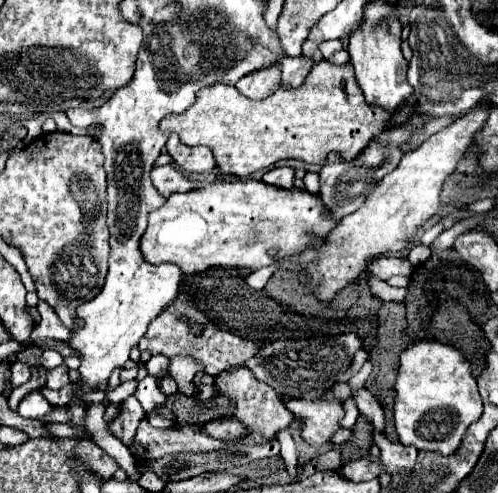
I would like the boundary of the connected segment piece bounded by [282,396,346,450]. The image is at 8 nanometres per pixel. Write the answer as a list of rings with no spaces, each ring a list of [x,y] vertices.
[[[290,396],[282,398],[286,408],[296,418],[302,418],[302,438],[314,446],[316,450],[326,450],[332,446],[332,436],[336,430],[340,430],[340,420],[344,418],[344,408],[338,400],[328,400],[328,398],[296,398],[290,400]]]

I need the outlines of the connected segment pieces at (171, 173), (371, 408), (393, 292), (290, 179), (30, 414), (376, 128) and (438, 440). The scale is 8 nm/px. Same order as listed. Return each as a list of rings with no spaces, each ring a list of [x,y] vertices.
[[[170,164],[152,168],[152,184],[162,192],[162,196],[170,196],[172,192],[190,192],[194,186],[190,180],[186,180],[178,170],[174,170]]]
[[[358,390],[356,392],[356,406],[360,410],[362,416],[368,418],[368,422],[372,424],[372,428],[380,434],[384,434],[384,426],[386,426],[386,420],[384,420],[384,412],[380,408],[380,404],[376,402],[376,398],[368,392],[368,390]]]
[[[368,274],[370,278],[370,288],[372,288],[372,294],[378,296],[380,300],[398,300],[398,302],[404,302],[408,298],[408,288],[394,288],[386,282],[382,282],[380,278]]]
[[[272,168],[268,170],[262,180],[266,184],[282,186],[282,188],[292,188],[294,186],[294,168]]]
[[[34,390],[34,392],[28,392],[20,404],[18,404],[18,414],[22,418],[28,418],[28,420],[42,420],[44,416],[48,416],[52,410],[56,410],[54,404],[50,404],[42,392]]]
[[[322,60],[312,66],[302,86],[278,86],[264,100],[250,100],[228,84],[206,86],[186,112],[166,116],[160,128],[178,134],[186,146],[208,146],[222,174],[246,178],[286,158],[322,164],[328,152],[338,152],[344,160],[354,160],[374,136],[390,128],[392,114],[364,100],[352,66],[340,68]]]
[[[416,342],[402,352],[400,370],[396,378],[396,392],[398,396],[394,406],[394,422],[398,438],[402,444],[414,444],[418,450],[432,450],[440,452],[442,456],[452,456],[460,448],[468,426],[482,416],[482,398],[478,392],[476,378],[470,370],[470,362],[466,362],[454,346],[442,342]]]

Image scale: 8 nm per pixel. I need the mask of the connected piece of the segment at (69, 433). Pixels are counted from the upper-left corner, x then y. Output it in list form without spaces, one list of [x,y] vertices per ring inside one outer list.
[[[46,424],[46,428],[56,438],[74,438],[74,434],[76,434],[76,430],[70,430],[70,426],[66,426],[66,424]]]

